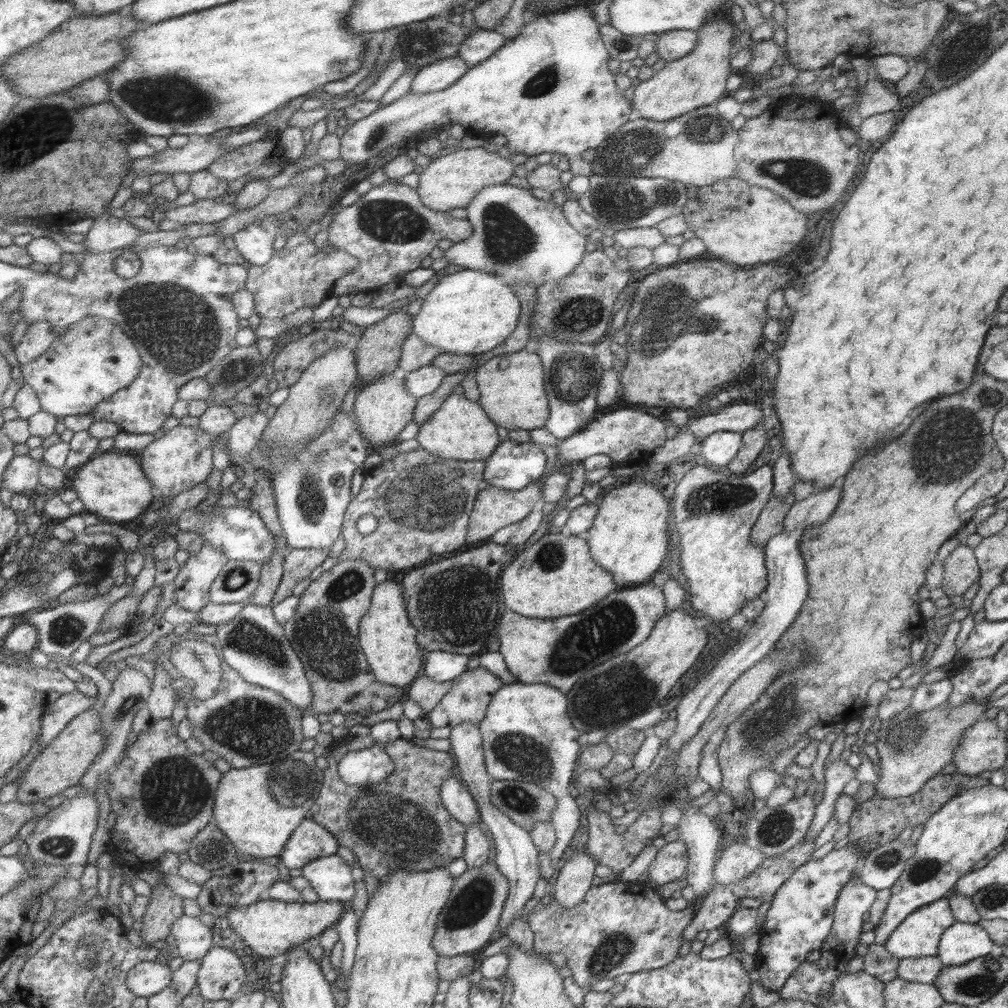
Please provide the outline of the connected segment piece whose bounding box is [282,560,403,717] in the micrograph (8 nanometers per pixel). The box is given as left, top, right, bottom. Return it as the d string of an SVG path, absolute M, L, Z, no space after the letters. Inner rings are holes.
M343 560L323 571L298 596L294 615L284 624L285 638L301 661L309 681L314 715L347 712L365 717L403 699L403 687L378 682L359 648L358 626L375 586L373 569L362 560Z

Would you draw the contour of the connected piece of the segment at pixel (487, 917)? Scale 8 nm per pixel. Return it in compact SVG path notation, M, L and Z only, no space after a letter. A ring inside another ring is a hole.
M494 862L467 869L461 876L453 879L448 900L437 915L430 944L438 956L447 958L479 950L490 942L490 938L495 937L502 906L508 893L508 880L499 873Z

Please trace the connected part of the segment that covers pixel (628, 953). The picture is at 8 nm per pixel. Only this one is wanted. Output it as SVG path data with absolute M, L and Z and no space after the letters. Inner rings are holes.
M614 880L591 885L581 902L569 908L563 908L555 899L539 910L531 908L526 922L534 934L534 952L563 954L574 983L586 992L602 978L669 964L677 956L681 931L691 922L694 911L694 905L679 911L667 909L647 882Z

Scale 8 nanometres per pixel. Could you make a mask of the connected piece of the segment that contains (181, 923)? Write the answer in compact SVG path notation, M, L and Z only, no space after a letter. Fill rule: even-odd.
M184 914L173 920L169 936L175 942L177 956L183 961L201 959L213 946L211 929L201 923L197 917Z

